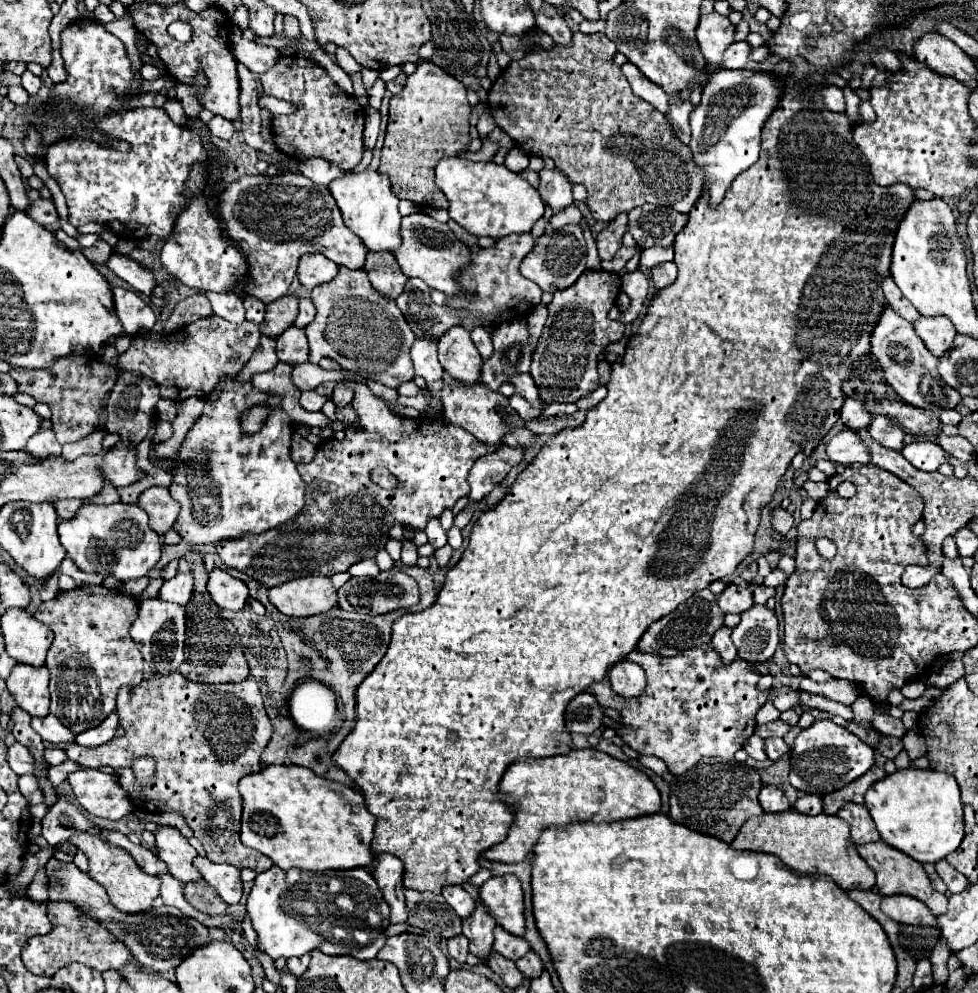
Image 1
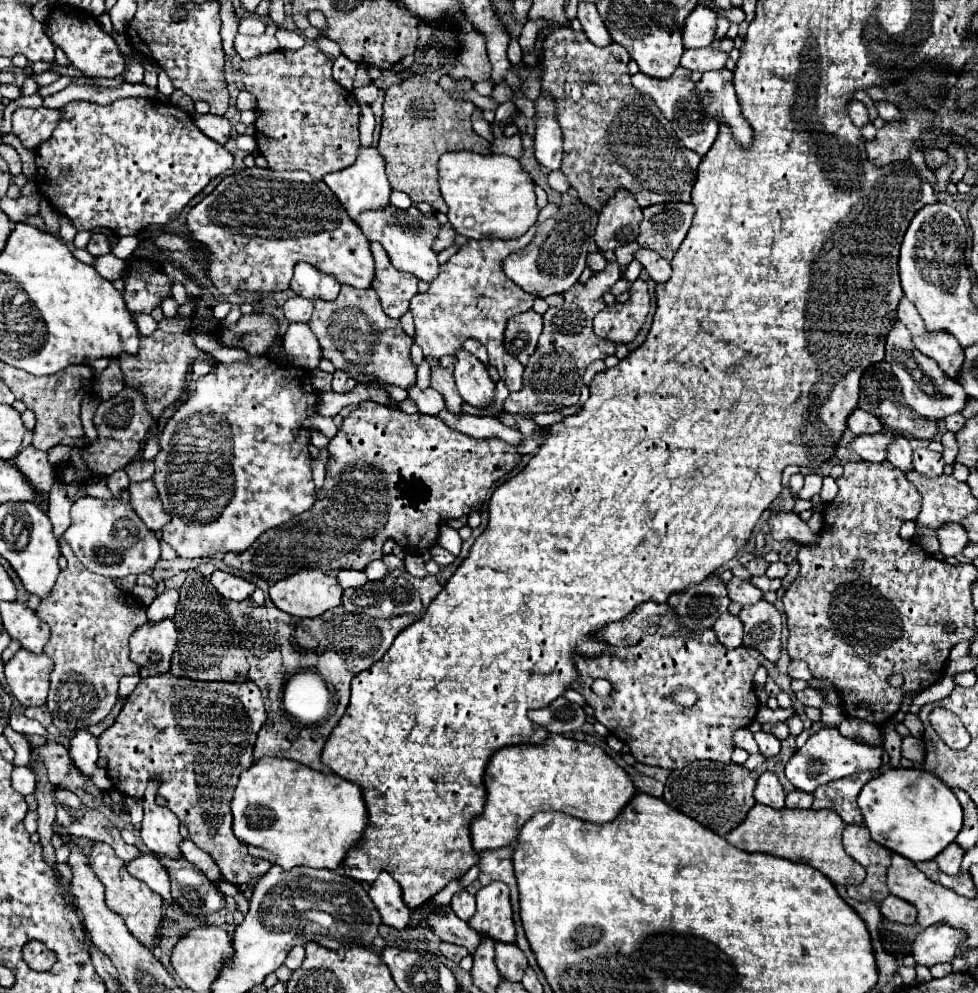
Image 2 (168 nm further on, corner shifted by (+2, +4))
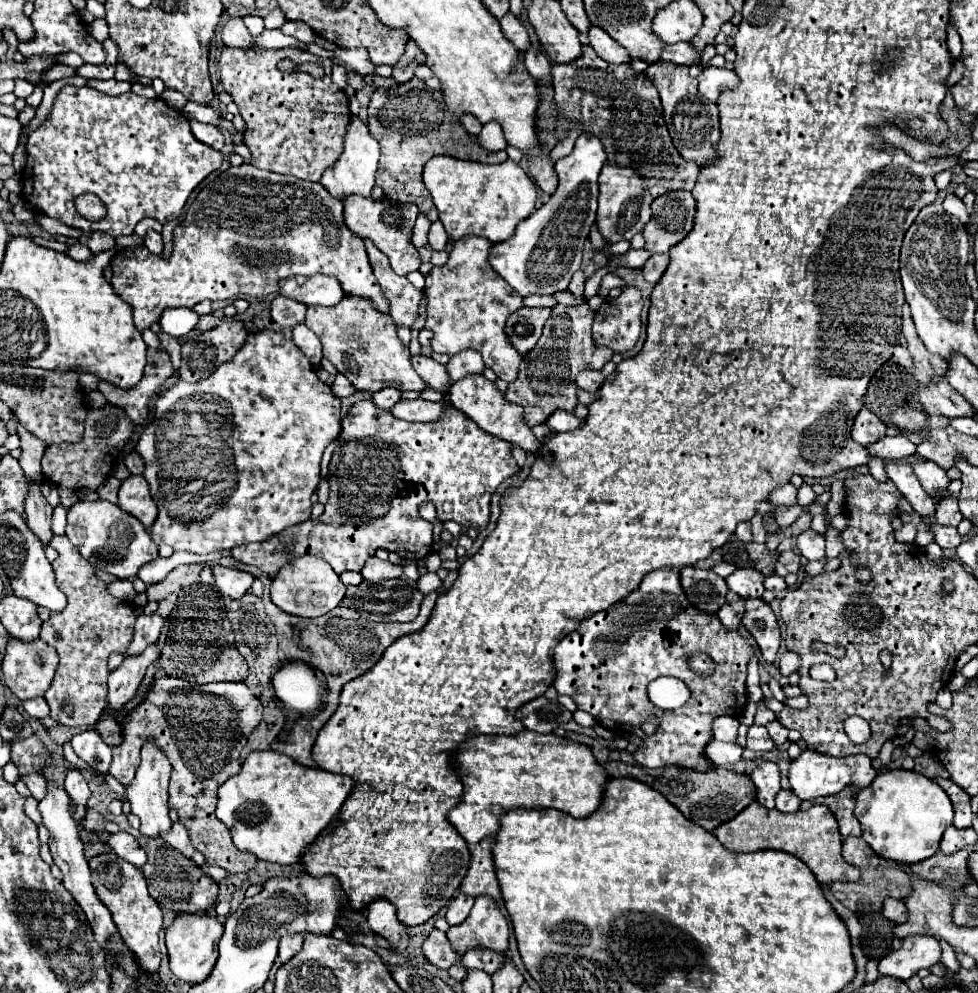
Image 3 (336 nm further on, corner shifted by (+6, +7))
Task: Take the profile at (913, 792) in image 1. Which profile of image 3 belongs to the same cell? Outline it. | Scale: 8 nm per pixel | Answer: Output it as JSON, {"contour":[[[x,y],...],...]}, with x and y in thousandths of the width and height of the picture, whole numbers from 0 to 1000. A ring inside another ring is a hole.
{"contour":[[[908,775],[875,800],[875,824],[881,830],[881,844],[892,856],[920,870],[943,868],[957,860],[961,844],[975,826],[975,814],[969,800],[945,779],[935,775]]]}

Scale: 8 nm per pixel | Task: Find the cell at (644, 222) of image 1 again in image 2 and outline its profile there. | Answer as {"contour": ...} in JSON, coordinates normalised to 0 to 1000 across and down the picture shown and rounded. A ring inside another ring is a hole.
{"contour":[[[673,204],[658,210],[658,223],[654,225],[652,245],[658,251],[667,251],[681,263],[689,259],[699,243],[710,219],[708,204]]]}

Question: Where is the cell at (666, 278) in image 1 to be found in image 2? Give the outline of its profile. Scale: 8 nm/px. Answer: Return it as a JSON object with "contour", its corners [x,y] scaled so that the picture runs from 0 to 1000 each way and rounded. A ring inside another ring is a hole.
{"contour":[[[654,251],[650,255],[650,263],[656,265],[656,269],[663,273],[665,281],[669,281],[671,285],[681,285],[685,281],[687,269],[681,261],[677,261],[673,255],[665,253],[665,251]]]}

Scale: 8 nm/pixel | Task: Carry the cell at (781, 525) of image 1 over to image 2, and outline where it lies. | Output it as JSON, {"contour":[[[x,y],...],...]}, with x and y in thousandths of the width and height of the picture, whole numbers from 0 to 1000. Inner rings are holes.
{"contour":[[[796,517],[785,523],[787,539],[793,545],[810,543],[816,549],[836,549],[836,537],[828,535],[828,531],[814,517]]]}

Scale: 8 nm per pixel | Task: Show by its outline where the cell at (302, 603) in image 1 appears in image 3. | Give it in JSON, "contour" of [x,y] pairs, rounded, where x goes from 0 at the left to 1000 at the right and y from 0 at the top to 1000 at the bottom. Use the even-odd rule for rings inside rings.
{"contour":[[[309,560],[301,564],[292,572],[288,572],[284,580],[280,580],[276,590],[278,606],[286,614],[309,622],[325,622],[337,616],[350,606],[352,596],[354,596],[354,590],[348,586],[346,578],[337,572],[337,568],[333,568],[329,562],[323,562],[323,560]]]}

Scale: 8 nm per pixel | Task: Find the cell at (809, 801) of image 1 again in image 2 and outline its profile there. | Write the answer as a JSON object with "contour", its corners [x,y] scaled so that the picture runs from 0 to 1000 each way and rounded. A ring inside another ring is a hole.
{"contour":[[[810,797],[804,801],[804,813],[806,815],[828,815],[830,801],[822,797]]]}

